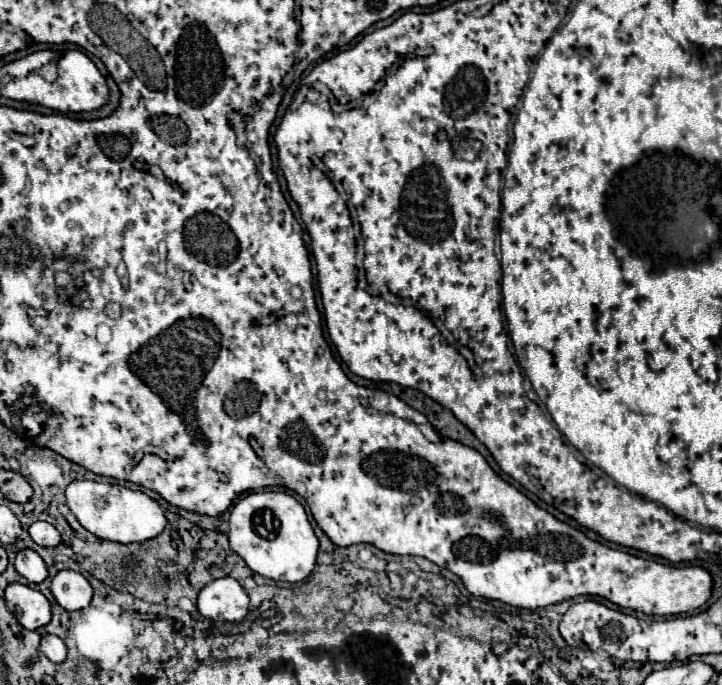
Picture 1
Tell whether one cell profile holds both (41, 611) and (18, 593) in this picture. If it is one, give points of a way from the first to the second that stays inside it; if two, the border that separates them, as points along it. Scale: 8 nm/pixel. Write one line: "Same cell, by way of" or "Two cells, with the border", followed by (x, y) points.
Same cell, by way of (26, 607)

